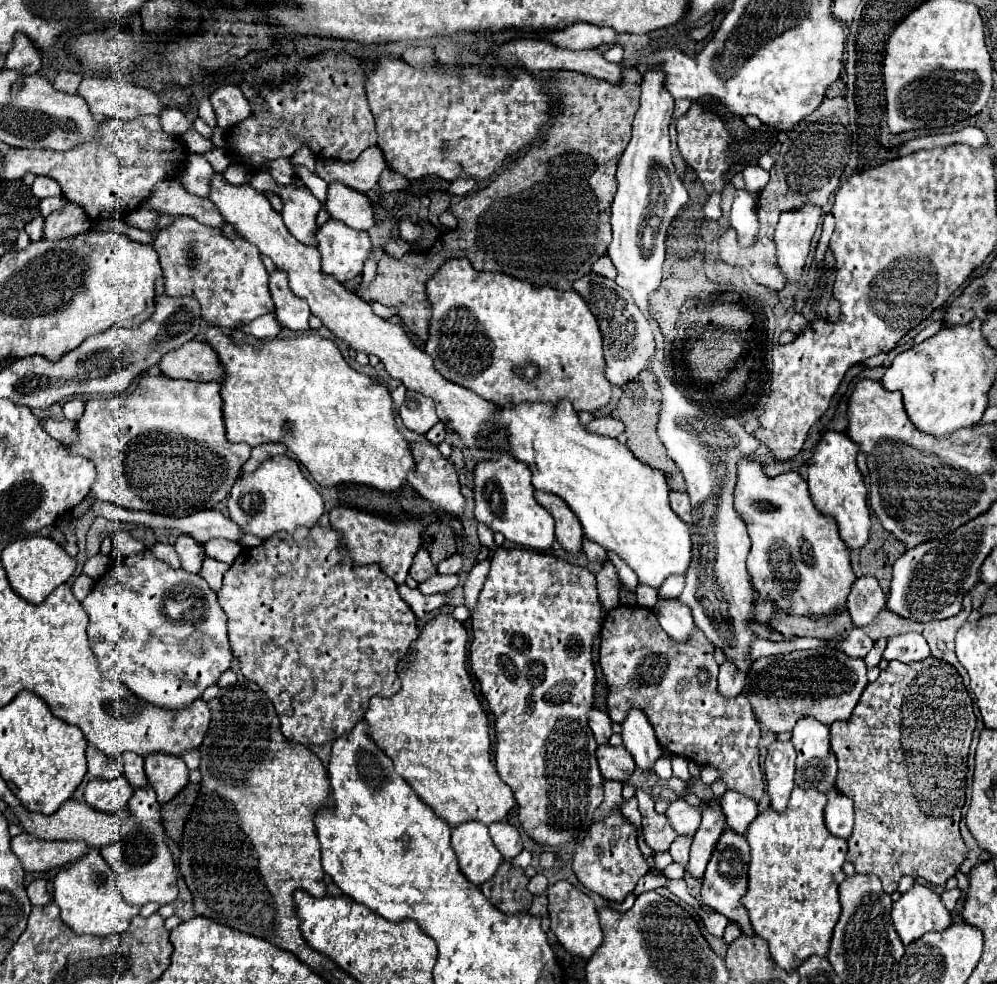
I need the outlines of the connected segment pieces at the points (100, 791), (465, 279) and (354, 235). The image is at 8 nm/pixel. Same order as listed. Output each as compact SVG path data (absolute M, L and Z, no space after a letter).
M124 776L114 780L90 780L86 784L84 800L100 812L122 812L128 806L134 788Z
M448 260L438 270L438 274L428 282L426 292L428 292L428 298L430 298L432 308L434 308L432 322L430 322L430 338L426 342L426 354L432 356L436 370L442 376L446 376L450 382L464 386L464 388L476 392L478 396L482 396L494 404L506 404L512 400L516 404L524 402L524 400L526 402L554 402L560 398L568 398L576 412L582 412L582 410L594 412L596 408L602 408L608 404L608 400L612 396L612 386L604 378L606 362L604 362L604 354L602 354L602 336L600 336L598 322L596 322L594 314L590 312L590 308L586 306L582 296L578 296L578 292L574 292L574 290L562 292L562 290L549 286L537 286L530 284L530 282L522 282L522 280L512 278L512 276L506 276L506 274L500 274L500 272L476 272L468 260Z
M328 220L318 230L318 250L322 254L324 272L338 282L346 282L346 280L352 280L354 276L358 276L362 272L362 264L368 258L368 254L372 252L372 244L370 244L368 232L352 230L338 220Z

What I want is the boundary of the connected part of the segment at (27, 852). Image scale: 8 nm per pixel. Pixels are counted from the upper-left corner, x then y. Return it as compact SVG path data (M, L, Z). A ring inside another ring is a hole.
M28 832L12 838L12 850L26 872L46 872L68 862L78 862L90 848L82 842L46 842Z

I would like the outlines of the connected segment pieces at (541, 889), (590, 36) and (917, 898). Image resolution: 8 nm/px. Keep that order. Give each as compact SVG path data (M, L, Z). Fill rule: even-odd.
M536 874L536 876L530 880L530 886L528 886L528 890L530 890L534 896L544 894L546 888L548 888L548 878L546 878L544 874Z
M570 24L570 28L562 28L562 32L546 32L542 38L558 48L568 48L568 50L590 50L596 46L610 46L616 44L616 32L610 28L600 28L594 24Z
M914 884L892 904L892 922L904 944L910 944L926 932L942 932L952 924L950 912L940 896L920 884Z

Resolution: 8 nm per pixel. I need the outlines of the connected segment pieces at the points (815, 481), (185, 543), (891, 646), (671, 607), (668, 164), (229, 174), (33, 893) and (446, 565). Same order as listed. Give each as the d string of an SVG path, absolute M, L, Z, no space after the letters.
M834 430L826 432L816 444L816 450L808 464L808 488L816 508L838 522L840 538L844 540L844 544L848 548L860 550L870 538L870 510L868 510L868 490L856 466L856 454L858 444L852 442L848 434Z
M180 536L178 542L174 544L176 546L176 552L182 560L182 568L186 572L192 572L192 574L198 574L200 568L202 568L202 560L204 560L204 548L202 544L198 544L194 538L190 536Z
M908 632L908 634L900 634L888 640L886 650L884 650L884 658L886 660L898 660L898 662L918 662L930 656L930 648L926 644L926 640L916 634L916 632Z
M658 596L652 610L658 616L660 626L674 640L686 640L690 636L690 632L696 628L690 610L678 598L662 598L662 596Z
M654 70L646 72L632 140L624 150L616 172L618 192L612 202L612 242L608 246L608 258L618 270L616 284L630 290L634 304L642 312L648 312L648 294L654 292L662 280L666 230L678 210L688 202L688 192L672 162L668 138L672 110L674 98L664 88L664 74Z
M230 164L228 170L222 174L224 180L228 184L242 184L242 182L248 182L248 172L244 170L244 166L240 164Z
M34 880L26 890L34 906L46 906L52 902L52 896L46 892L46 880Z
M454 554L454 556L450 556L438 564L440 574L456 574L456 572L460 572L460 568L462 568L462 556L460 554Z

